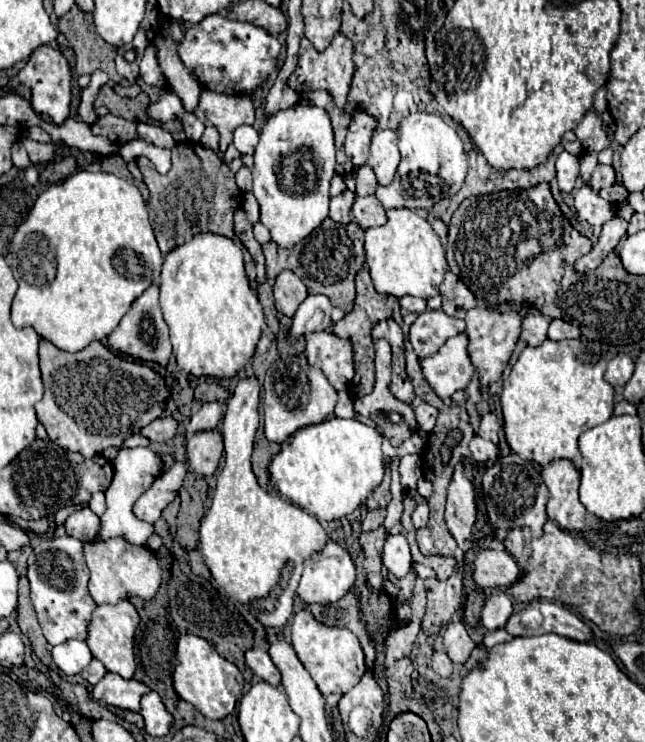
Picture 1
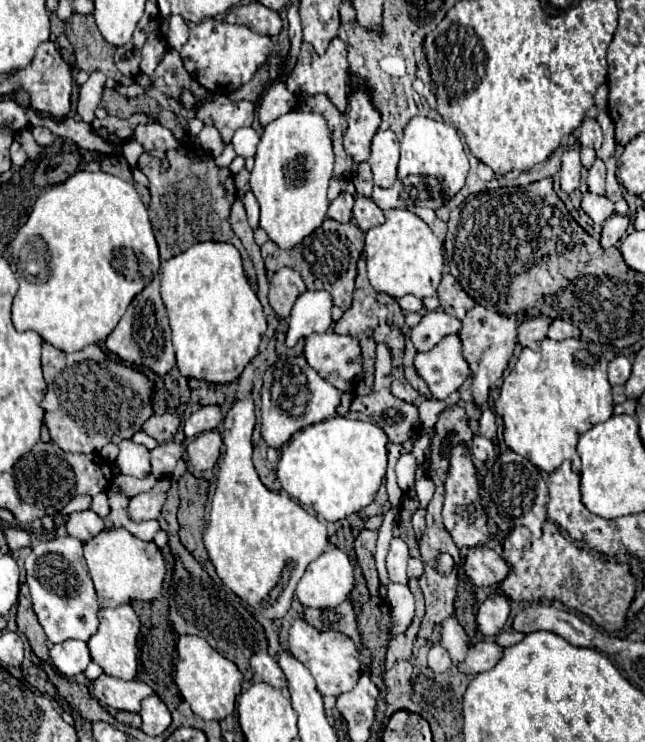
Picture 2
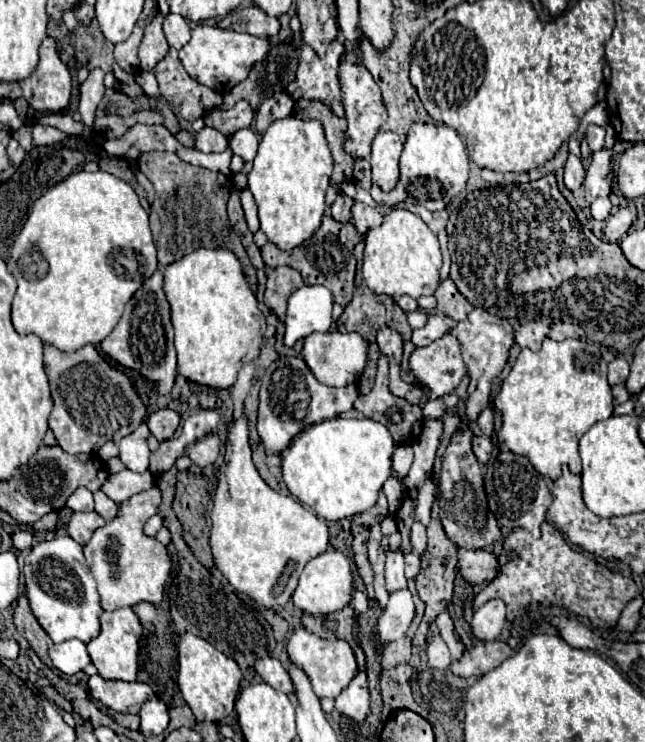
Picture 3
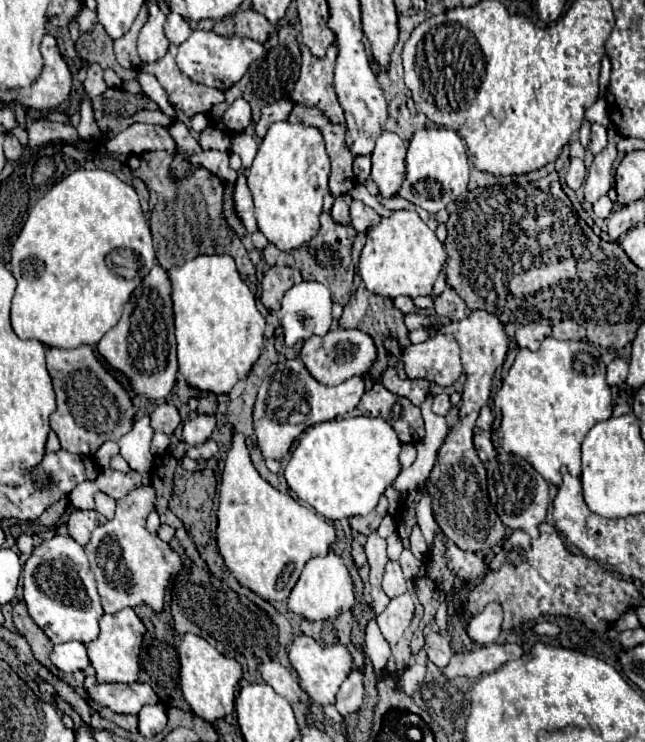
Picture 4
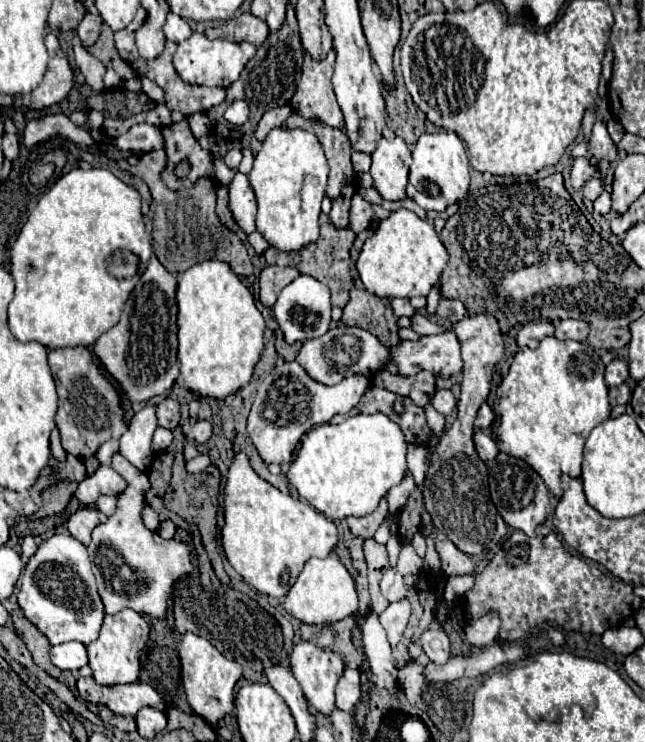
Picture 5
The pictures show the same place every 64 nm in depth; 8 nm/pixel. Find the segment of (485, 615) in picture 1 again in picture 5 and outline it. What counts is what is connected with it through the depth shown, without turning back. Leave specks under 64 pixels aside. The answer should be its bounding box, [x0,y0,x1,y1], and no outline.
[466,612,500,648]

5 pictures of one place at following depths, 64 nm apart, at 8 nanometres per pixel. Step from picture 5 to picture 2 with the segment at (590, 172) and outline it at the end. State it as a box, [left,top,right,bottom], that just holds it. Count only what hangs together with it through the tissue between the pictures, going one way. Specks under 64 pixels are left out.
[560,150,582,192]

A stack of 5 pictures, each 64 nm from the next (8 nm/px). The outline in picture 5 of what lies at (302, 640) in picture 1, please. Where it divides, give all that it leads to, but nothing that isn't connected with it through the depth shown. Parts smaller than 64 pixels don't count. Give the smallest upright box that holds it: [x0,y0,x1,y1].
[290,642,344,716]

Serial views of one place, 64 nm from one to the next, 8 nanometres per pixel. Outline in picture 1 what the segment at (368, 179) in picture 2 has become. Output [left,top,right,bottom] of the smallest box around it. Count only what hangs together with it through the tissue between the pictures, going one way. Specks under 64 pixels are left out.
[356,164,378,196]

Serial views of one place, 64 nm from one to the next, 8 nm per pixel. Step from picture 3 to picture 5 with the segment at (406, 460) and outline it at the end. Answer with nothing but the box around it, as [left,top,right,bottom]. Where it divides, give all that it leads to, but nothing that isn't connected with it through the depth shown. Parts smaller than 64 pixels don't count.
[408,444,426,486]

